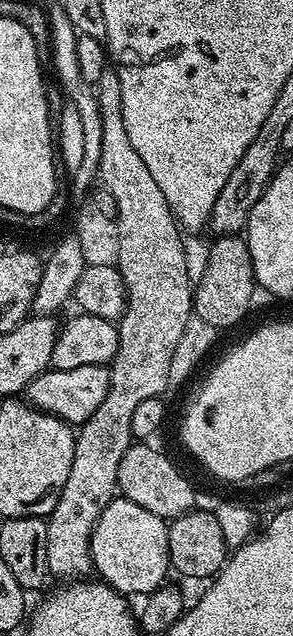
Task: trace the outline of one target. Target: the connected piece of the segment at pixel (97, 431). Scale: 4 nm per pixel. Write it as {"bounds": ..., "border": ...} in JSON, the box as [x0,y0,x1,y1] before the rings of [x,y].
{"bounds":[47,67,195,581],"border":[[[108,67],[103,71],[99,82],[95,84],[95,94],[99,101],[100,117],[103,120],[103,134],[102,144],[100,145],[98,178],[100,184],[111,193],[111,197],[115,200],[116,217],[113,220],[115,226],[115,235],[113,235],[113,242],[119,248],[118,261],[116,263],[117,272],[121,274],[121,280],[125,282],[125,311],[121,314],[120,320],[117,323],[117,332],[119,333],[119,349],[115,353],[113,362],[108,364],[109,369],[109,388],[107,389],[107,397],[103,397],[103,405],[99,405],[99,409],[95,409],[95,413],[91,413],[91,417],[87,417],[85,423],[80,424],[79,430],[75,435],[75,457],[71,457],[71,473],[67,473],[67,485],[63,485],[63,493],[59,493],[59,501],[55,501],[55,509],[48,515],[49,524],[47,525],[47,565],[49,566],[50,576],[57,581],[81,581],[86,578],[85,574],[90,574],[93,571],[93,558],[89,552],[89,542],[91,541],[91,533],[95,529],[95,525],[99,521],[99,517],[103,513],[103,509],[107,509],[107,505],[118,494],[117,478],[119,477],[119,461],[123,461],[123,453],[127,453],[127,449],[134,442],[133,434],[131,433],[131,417],[135,414],[135,408],[143,401],[148,399],[156,399],[164,396],[168,392],[168,374],[170,372],[171,357],[174,356],[175,345],[178,344],[179,337],[182,336],[183,329],[189,318],[193,314],[193,289],[195,286],[194,280],[189,279],[189,259],[185,256],[185,245],[181,237],[179,225],[173,216],[173,211],[167,205],[167,199],[160,192],[159,185],[156,184],[151,173],[148,172],[147,165],[144,164],[143,159],[139,156],[131,144],[131,137],[127,134],[126,126],[123,122],[122,111],[122,90],[119,84],[119,77],[116,70]]]}

